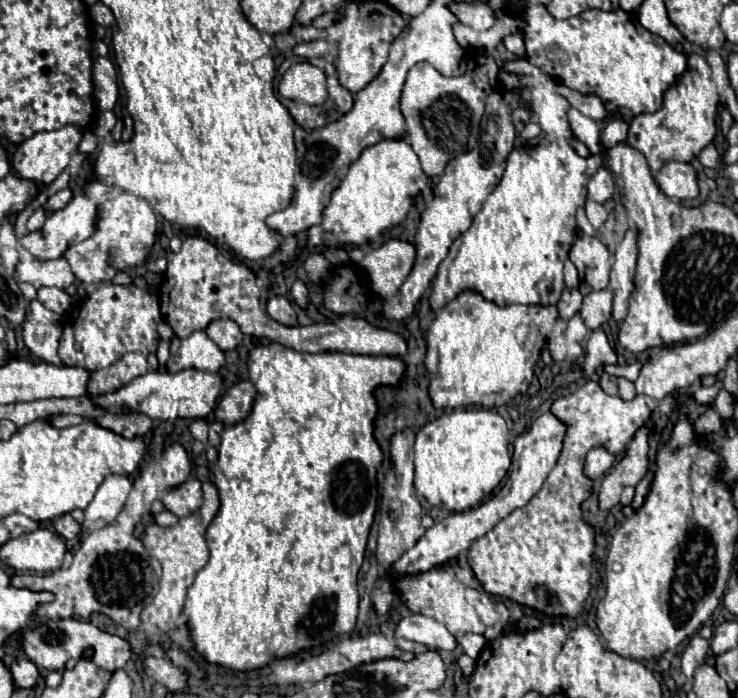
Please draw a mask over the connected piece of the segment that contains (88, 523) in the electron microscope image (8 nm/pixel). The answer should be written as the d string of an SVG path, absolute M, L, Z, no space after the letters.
M122 474L106 476L104 482L98 486L92 502L84 510L86 518L82 526L86 530L92 530L94 526L112 522L122 510L130 488L132 488L132 480L128 476L122 476Z

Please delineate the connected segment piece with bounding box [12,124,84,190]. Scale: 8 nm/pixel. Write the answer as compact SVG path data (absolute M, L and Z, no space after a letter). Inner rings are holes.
M68 124L64 128L58 128L58 130L50 130L50 132L36 132L32 138L24 140L14 158L12 158L12 166L14 166L14 172L20 176L20 178L28 178L32 182L36 182L38 190L44 190L50 182L56 180L56 176L68 166L72 154L76 152L80 140L82 140L82 130Z

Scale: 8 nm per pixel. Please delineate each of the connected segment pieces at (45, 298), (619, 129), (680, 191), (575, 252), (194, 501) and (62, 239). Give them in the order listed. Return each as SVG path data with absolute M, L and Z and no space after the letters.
M40 288L38 290L38 300L48 310L52 310L56 314L64 314L70 308L70 304L72 304L72 298L60 288Z
M610 120L606 122L606 126L602 128L600 134L600 146L602 148L612 148L618 142L624 142L628 134L628 124L624 120Z
M664 162L664 166L654 174L658 188L676 200L696 198L698 196L698 178L696 170L684 162Z
M576 236L570 248L570 260L578 270L580 292L602 290L608 286L610 276L610 254L608 248L596 236Z
M190 478L184 484L178 484L176 488L166 490L162 494L162 502L164 502L164 508L176 516L192 514L202 506L200 482L196 478Z
M74 194L72 200L62 210L56 210L46 218L42 230L28 232L24 238L20 238L20 244L24 254L28 256L34 256L38 260L54 260L60 258L70 244L86 240L94 232L96 222L98 222L98 210L90 202L90 198L86 194Z

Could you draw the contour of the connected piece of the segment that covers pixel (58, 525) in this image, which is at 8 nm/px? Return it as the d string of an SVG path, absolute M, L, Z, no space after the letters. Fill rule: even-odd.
M64 514L64 516L56 518L56 520L52 522L52 526L54 526L54 530L56 530L62 538L66 538L66 540L76 538L76 536L80 534L80 530L82 530L82 526L80 526L70 514Z

